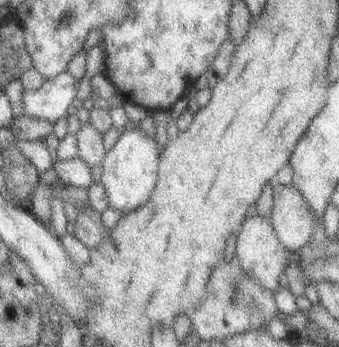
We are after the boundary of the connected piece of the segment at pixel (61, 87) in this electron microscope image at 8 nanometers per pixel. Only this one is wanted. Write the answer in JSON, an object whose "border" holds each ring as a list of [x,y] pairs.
{"border":[[[65,70],[47,80],[35,90],[23,90],[21,108],[23,115],[54,124],[63,117],[69,105],[72,105],[77,91],[78,81]]]}

